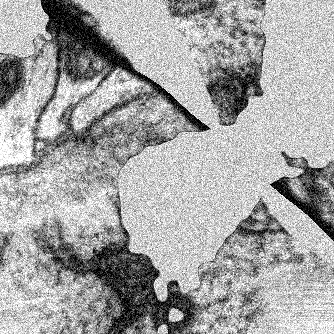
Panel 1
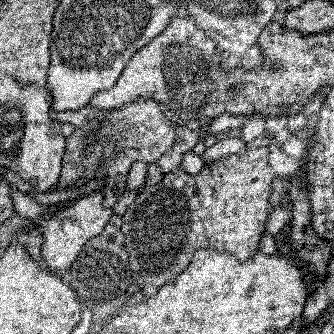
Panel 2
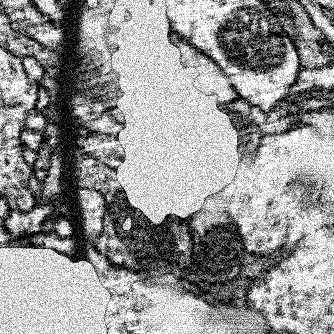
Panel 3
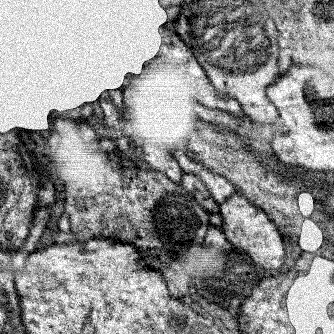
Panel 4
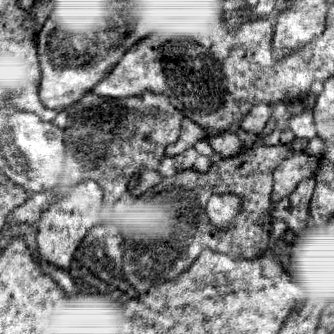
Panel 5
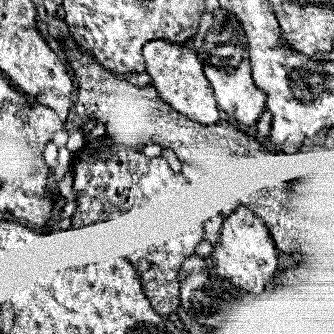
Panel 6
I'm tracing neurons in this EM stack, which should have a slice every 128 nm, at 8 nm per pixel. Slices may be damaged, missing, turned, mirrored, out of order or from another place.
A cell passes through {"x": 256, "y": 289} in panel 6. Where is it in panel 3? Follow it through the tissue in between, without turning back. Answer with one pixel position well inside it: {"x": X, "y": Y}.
{"x": 261, "y": 225}

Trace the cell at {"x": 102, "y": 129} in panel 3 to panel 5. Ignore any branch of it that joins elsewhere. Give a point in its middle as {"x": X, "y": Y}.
{"x": 191, "y": 131}

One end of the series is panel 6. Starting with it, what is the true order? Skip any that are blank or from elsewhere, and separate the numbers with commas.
6, 1, 4, 2, 5, 3

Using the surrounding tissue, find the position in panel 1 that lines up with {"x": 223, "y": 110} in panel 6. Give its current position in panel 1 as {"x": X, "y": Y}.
{"x": 74, "y": 130}

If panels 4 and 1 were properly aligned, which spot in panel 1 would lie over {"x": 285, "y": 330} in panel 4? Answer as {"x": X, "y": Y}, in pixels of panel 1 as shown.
{"x": 59, "y": 327}

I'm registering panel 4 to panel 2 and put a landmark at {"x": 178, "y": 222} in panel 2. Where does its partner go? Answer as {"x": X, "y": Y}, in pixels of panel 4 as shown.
{"x": 155, "y": 222}

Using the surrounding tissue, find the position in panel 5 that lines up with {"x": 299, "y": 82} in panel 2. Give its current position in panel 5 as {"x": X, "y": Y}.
{"x": 295, "y": 84}

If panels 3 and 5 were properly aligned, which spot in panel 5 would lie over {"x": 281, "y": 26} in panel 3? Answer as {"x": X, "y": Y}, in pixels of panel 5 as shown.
{"x": 43, "y": 27}

